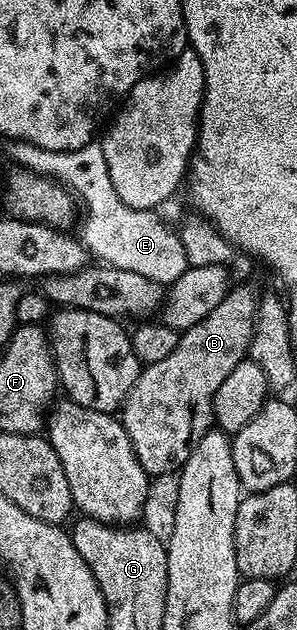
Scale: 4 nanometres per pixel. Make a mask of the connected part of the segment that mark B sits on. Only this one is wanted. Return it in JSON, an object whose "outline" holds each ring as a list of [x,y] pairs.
{"outline":[[[232,284],[225,299],[214,311],[209,311],[201,323],[193,323],[193,327],[180,332],[177,347],[173,347],[173,352],[166,359],[140,368],[137,383],[121,406],[121,420],[141,467],[152,478],[163,477],[166,473],[178,474],[189,459],[193,447],[197,447],[199,440],[212,428],[211,404],[217,395],[217,387],[221,387],[229,371],[233,371],[233,367],[237,367],[237,363],[248,356],[255,334],[255,316],[259,313],[260,300],[260,294],[255,294],[253,286]]]}

